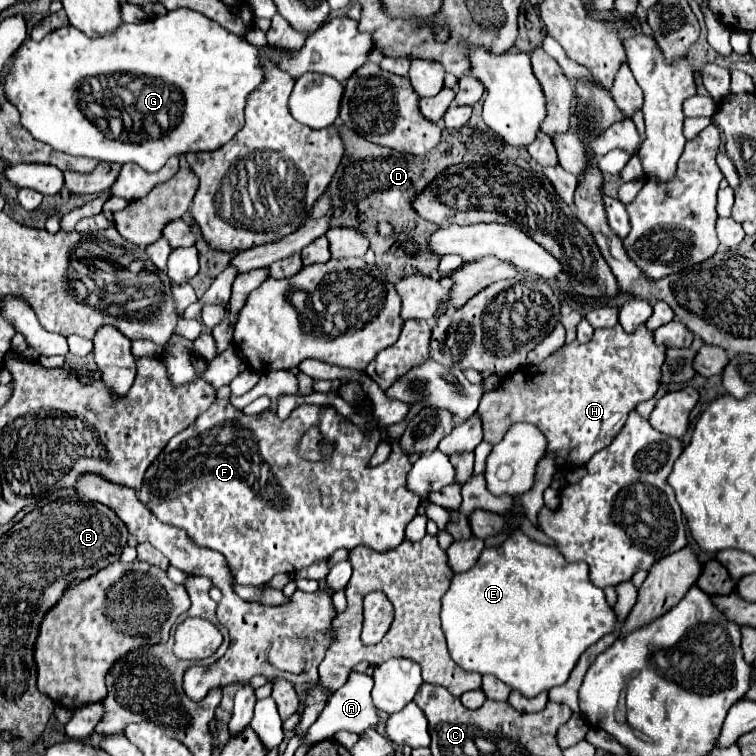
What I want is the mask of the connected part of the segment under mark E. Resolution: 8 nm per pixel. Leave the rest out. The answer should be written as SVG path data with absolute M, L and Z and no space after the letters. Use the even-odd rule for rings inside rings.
M514 530L498 548L484 548L474 568L454 574L448 592L442 596L440 618L450 656L460 668L492 674L528 698L564 684L578 656L618 626L618 616L608 606L602 588L590 582L588 566L566 562L556 548L530 540L522 530Z

